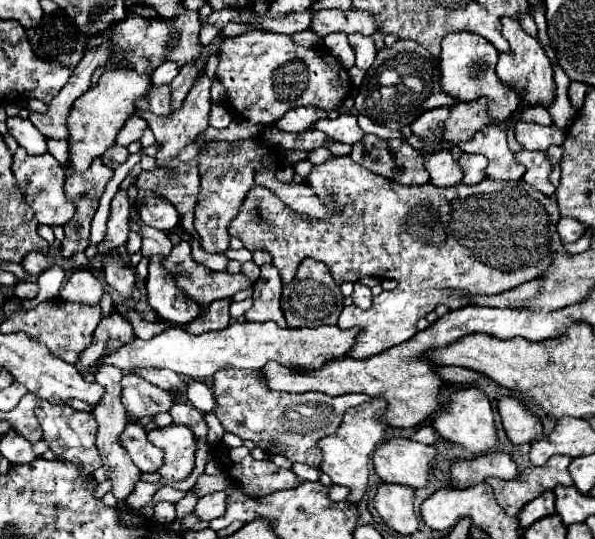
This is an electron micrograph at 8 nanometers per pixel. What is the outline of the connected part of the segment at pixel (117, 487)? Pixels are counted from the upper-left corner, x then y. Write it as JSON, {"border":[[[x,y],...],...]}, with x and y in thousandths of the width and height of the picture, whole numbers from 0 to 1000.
{"border":[[[168,670],[165,688],[161,688],[161,707],[178,718],[178,729],[175,729],[175,744],[155,763],[155,770],[158,770],[158,777],[165,781],[161,829],[165,829],[165,840],[168,840],[168,848],[171,848],[175,866],[178,866],[178,889],[188,892],[188,918],[192,918],[198,929],[208,929],[208,926],[225,911],[225,900],[235,892],[235,874],[229,870],[229,863],[218,855],[218,848],[212,844],[212,837],[208,837],[205,826],[198,822],[202,803],[205,803],[208,792],[215,788],[212,759],[208,759],[208,751],[202,748],[202,703],[205,703],[205,688],[202,688],[198,681],[178,677],[178,673]]]}

